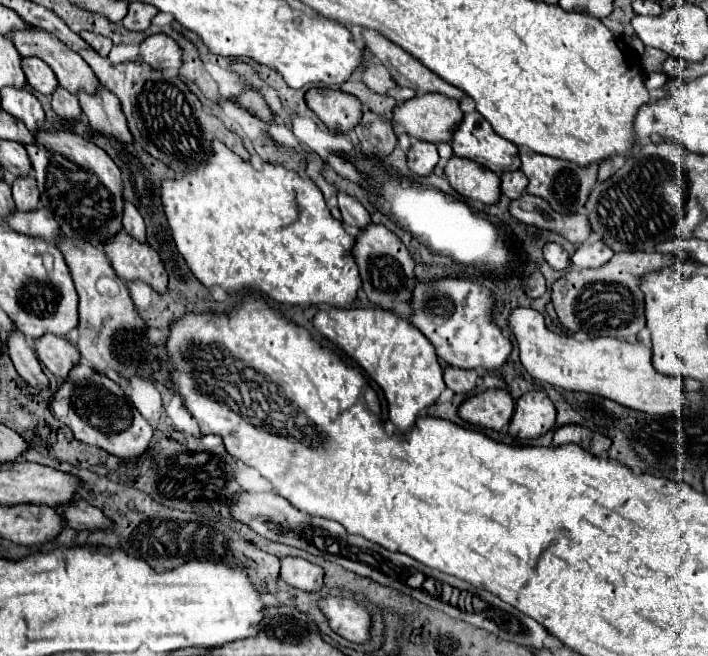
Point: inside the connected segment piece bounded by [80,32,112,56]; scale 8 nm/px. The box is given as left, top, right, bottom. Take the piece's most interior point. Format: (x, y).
(102, 45)

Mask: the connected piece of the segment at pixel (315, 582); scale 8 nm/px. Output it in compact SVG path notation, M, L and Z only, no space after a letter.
M282 558L282 568L280 568L280 578L286 580L290 586L296 586L300 590L316 592L322 588L322 578L324 570L304 558Z

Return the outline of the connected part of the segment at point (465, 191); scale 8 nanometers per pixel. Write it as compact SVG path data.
M452 156L444 168L450 186L466 198L494 204L500 198L500 176L468 158Z

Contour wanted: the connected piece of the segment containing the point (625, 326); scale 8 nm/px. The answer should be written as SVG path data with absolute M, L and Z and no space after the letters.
M620 252L600 268L570 268L552 286L552 304L558 314L558 322L570 332L586 332L590 338L636 336L644 326L644 302L638 286L642 274L670 266L676 254L648 254L648 252Z

